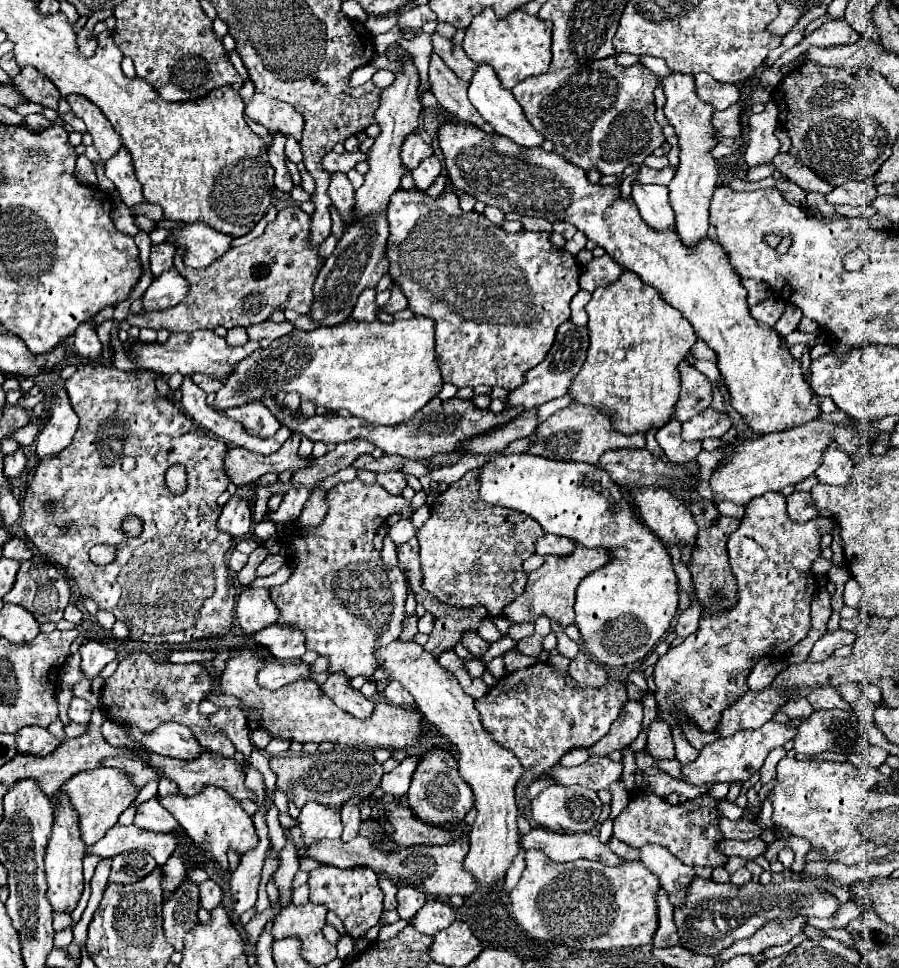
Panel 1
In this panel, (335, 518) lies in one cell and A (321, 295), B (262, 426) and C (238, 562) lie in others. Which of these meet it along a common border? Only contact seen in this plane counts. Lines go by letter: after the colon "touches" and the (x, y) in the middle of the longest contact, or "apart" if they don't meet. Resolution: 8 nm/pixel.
A: apart
B: apart
C: apart

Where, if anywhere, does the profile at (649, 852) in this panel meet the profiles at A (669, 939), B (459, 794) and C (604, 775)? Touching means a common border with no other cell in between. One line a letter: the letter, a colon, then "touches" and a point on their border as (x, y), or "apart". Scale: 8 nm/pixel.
A: touches (668, 895)
B: apart
C: apart

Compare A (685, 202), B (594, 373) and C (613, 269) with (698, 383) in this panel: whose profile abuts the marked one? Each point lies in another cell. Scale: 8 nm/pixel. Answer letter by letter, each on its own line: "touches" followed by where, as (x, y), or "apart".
A: apart
B: touches (680, 388)
C: apart

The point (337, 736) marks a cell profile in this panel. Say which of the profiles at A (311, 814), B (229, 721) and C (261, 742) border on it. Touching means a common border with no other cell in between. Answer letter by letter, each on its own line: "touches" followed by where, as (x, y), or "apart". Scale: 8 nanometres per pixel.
A: apart
B: touches (245, 718)
C: touches (265, 730)

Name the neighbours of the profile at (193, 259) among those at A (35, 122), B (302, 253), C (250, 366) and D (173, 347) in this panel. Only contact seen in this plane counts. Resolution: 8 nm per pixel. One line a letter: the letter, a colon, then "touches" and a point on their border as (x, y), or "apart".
A: apart
B: touches (199, 267)
C: apart
D: apart

